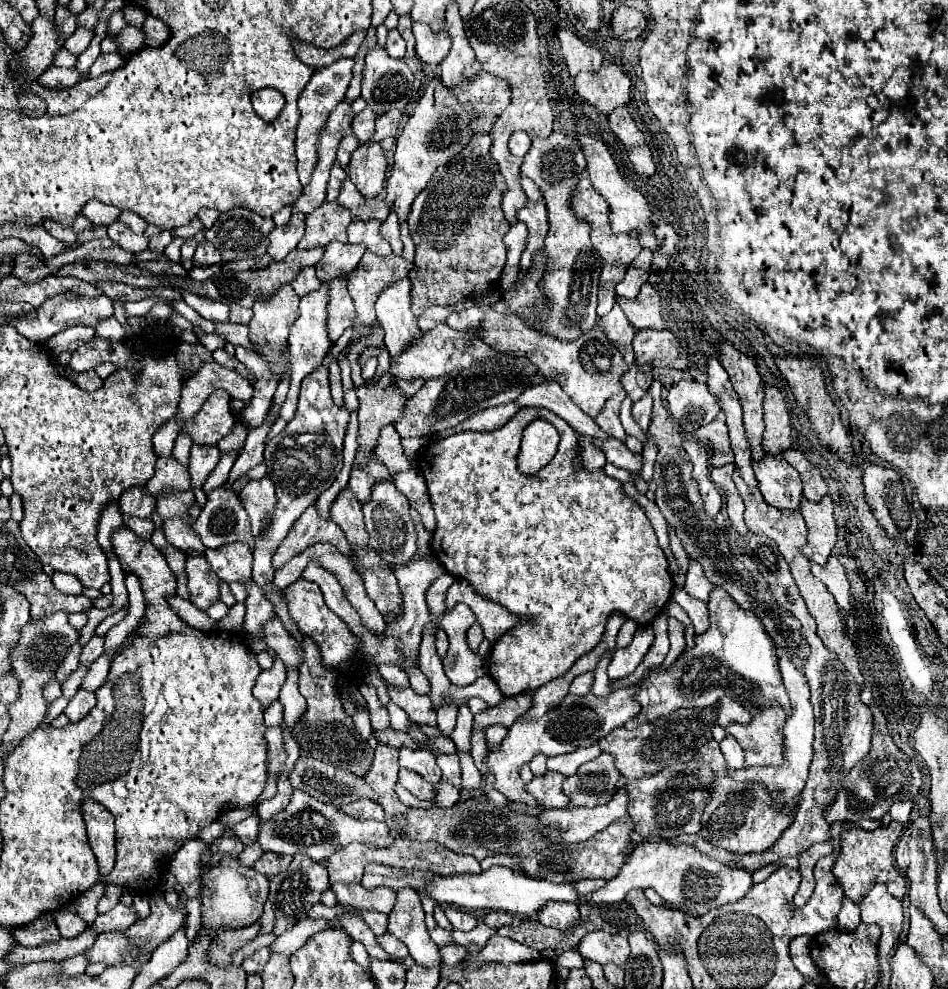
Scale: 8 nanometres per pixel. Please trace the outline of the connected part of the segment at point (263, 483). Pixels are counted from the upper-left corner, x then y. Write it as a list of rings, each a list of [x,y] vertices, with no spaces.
[[[268,477],[250,481],[240,491],[240,499],[242,499],[242,503],[250,515],[254,535],[260,535],[262,527],[266,527],[272,521],[272,513],[274,513],[274,505],[276,505],[272,481]]]

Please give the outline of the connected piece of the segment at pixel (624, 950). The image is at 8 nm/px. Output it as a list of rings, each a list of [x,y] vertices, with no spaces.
[[[594,931],[578,943],[578,953],[588,959],[596,961],[600,965],[616,963],[618,967],[624,967],[630,957],[630,945],[624,935],[612,935],[606,931]]]

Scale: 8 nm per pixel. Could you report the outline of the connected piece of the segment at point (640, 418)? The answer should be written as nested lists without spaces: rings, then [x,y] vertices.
[[[644,395],[638,403],[632,405],[632,417],[636,419],[636,423],[640,425],[640,429],[642,429],[644,433],[648,431],[650,415],[652,415],[652,399],[650,399],[650,395]]]

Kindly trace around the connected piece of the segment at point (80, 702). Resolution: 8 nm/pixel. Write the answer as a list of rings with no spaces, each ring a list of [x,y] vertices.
[[[80,689],[68,703],[68,707],[64,709],[64,713],[68,715],[70,723],[78,723],[80,719],[84,719],[88,715],[88,711],[94,707],[96,703],[96,695],[92,691]]]

